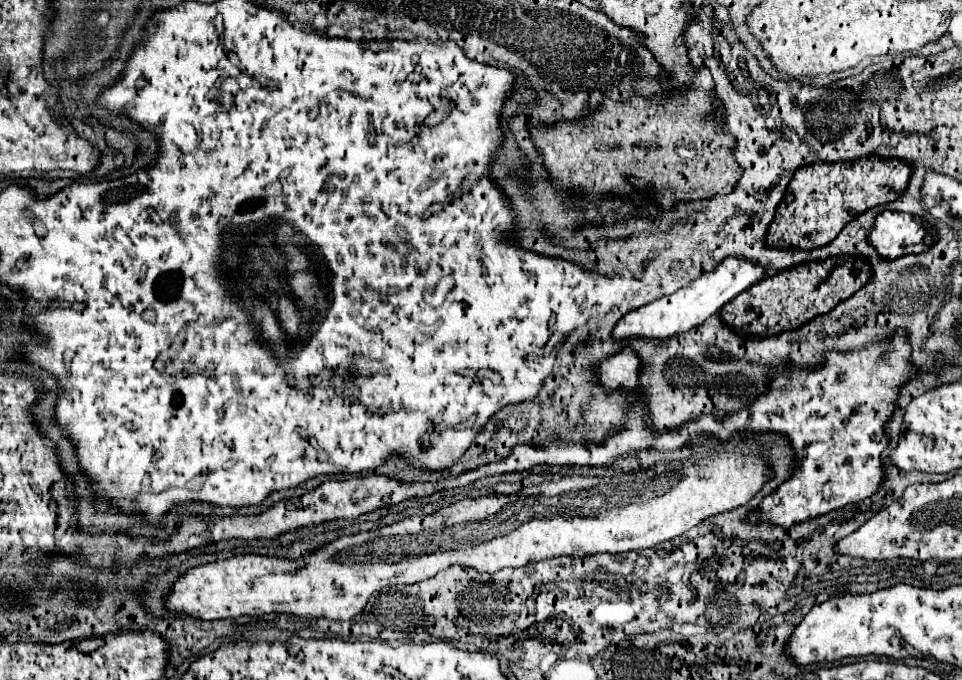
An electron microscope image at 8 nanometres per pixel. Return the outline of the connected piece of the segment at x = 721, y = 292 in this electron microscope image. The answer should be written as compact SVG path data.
M724 258L714 272L702 274L698 280L694 280L688 288L682 288L670 296L658 298L642 308L636 308L628 312L614 328L612 340L624 342L630 338L650 338L650 340L666 340L672 336L678 336L680 332L688 332L696 326L700 326L704 320L714 316L724 304L728 304L732 298L736 298L740 292L748 290L752 284L760 282L764 278L764 268L758 264L752 264L742 258Z

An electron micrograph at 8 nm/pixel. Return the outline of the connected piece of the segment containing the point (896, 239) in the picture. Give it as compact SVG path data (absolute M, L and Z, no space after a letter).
M884 210L876 216L874 226L868 234L868 244L884 260L896 260L904 254L926 252L934 242L936 234L928 228L928 246L924 244L926 228L920 218L904 212Z

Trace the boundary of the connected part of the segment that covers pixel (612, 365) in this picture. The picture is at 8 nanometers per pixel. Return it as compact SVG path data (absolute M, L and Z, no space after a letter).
M624 350L618 356L600 362L596 366L600 374L600 382L604 388L614 390L614 388L638 388L638 370L640 370L640 360L630 352Z

